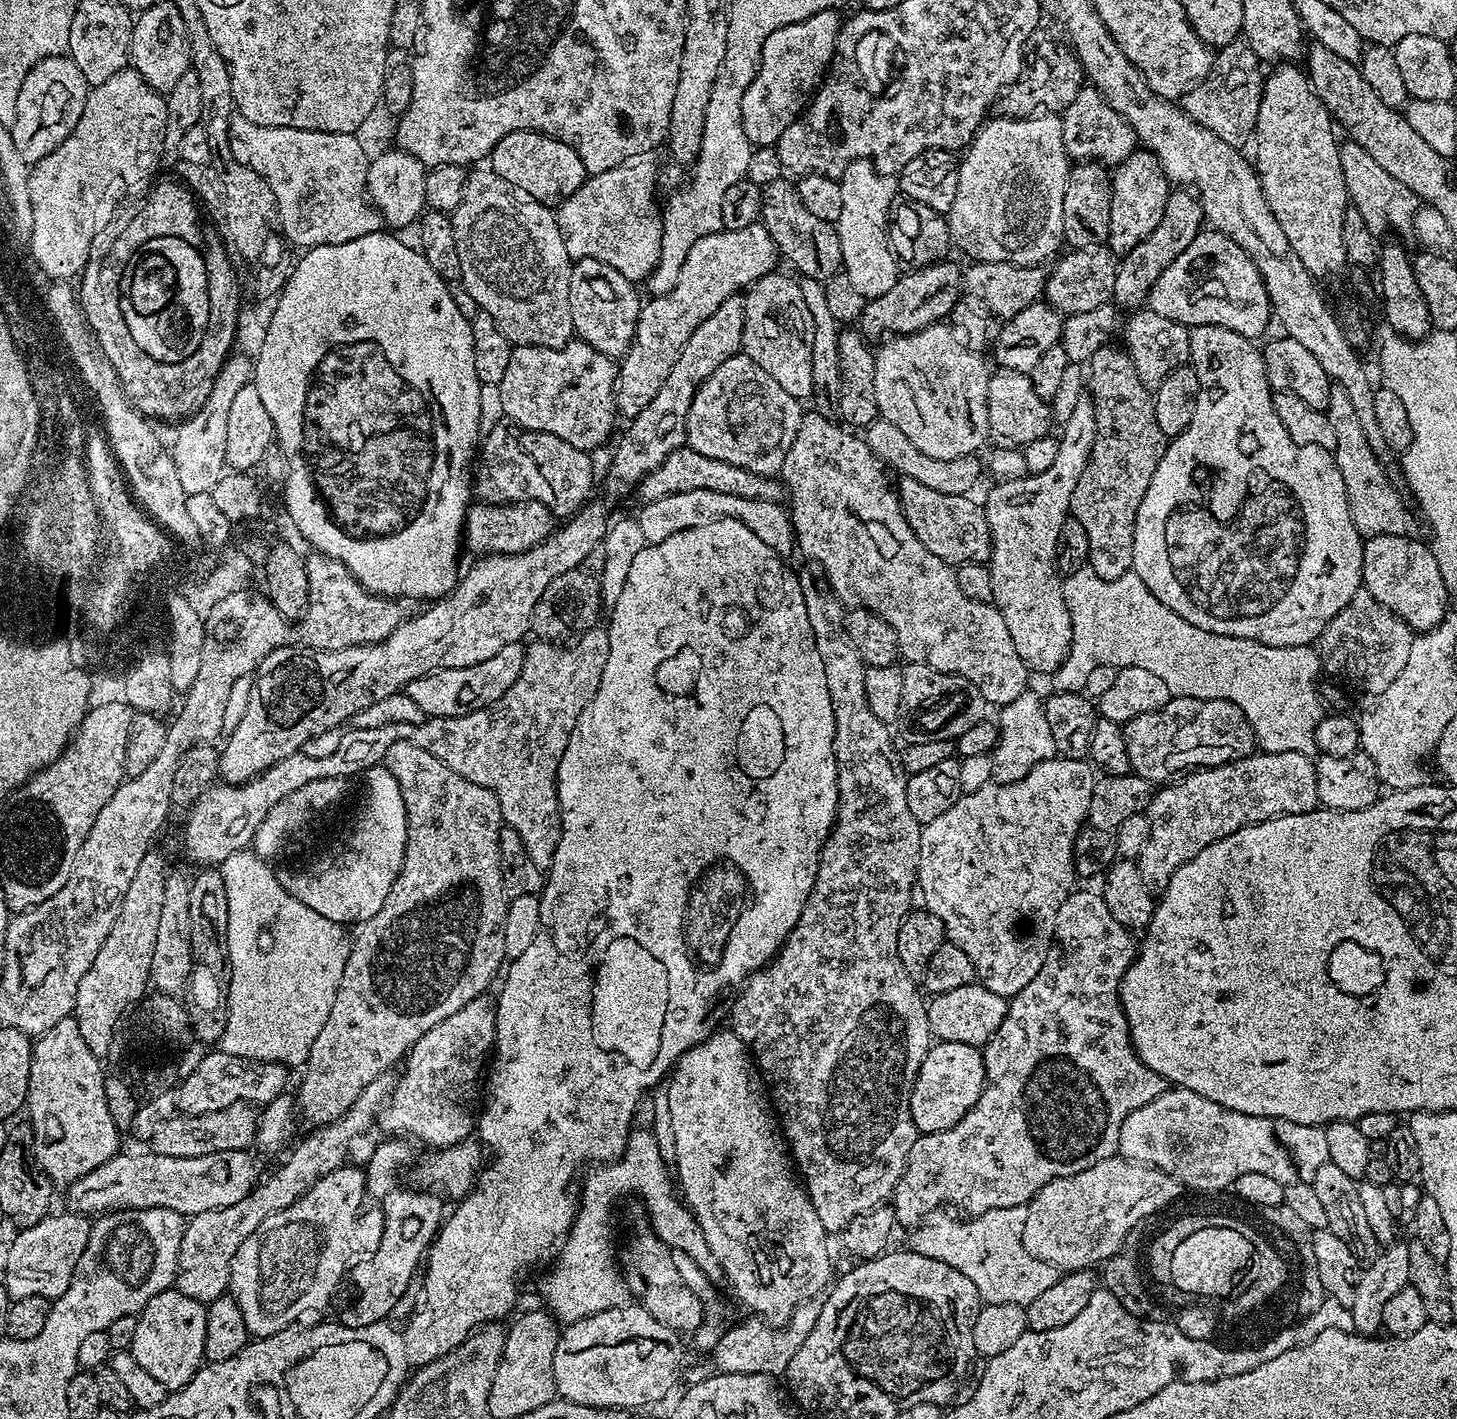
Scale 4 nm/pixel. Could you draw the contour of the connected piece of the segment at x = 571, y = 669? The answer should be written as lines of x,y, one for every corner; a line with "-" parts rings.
597,626
587,628
571,642
560,643
543,638
535,642
537,644
529,643
525,647
522,674
518,674
518,682
506,690
497,704
491,704
488,708
474,710
465,716
430,716
420,724
398,722
373,728
349,727
338,750
326,758
306,758
301,750
290,758
282,758
282,762
270,766
260,776
247,780
245,784
213,784
187,809
185,816
188,817
184,820
185,854
196,866
223,864
226,858
243,853
251,845
256,827
262,818
266,818
266,814
270,814
270,810
274,810
274,806
278,806
278,802
296,790
302,790
302,786
308,782
318,782
318,778
349,778
348,776
356,776
359,772
360,775
367,773
369,768
377,767
383,761
386,750
390,750
394,742
409,740
414,742
414,746
422,746
422,750
430,750
434,758
446,762
454,774
462,774
462,778
493,792
498,798
501,821
518,832
522,846
526,846
526,854
530,854
530,862
534,862
534,866
541,870
546,870
552,864
554,850
560,841
560,803
556,793
558,762
562,762
566,742
570,742
582,710
586,710
602,682
602,670
606,670
606,654
610,654
610,638
607,627

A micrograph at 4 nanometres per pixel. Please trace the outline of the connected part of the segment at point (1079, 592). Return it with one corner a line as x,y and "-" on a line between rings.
1085,566
1077,572
1067,573
1062,583
1066,606
1070,610
1072,645
1062,666
1054,673
1055,691
1083,693
1086,677
1099,664
1109,664
1118,670
1142,666
1142,670
1151,670
1157,678
1162,678
1173,696
1234,702
1234,706
1246,714
1256,735
1256,743
1265,752
1297,752
1307,756
1316,752
1314,730
1318,730
1318,722
1326,715
1326,704
1321,689
1316,689
1316,679
1322,676
1322,669
1320,654
1315,647
1303,644
1279,648
1266,646
1261,640
1202,630
1186,622
1186,618
1178,618
1170,606
1158,602
1158,598
1150,594
1146,582
1142,582
1134,571
1127,572
1122,578
1104,580
1091,567

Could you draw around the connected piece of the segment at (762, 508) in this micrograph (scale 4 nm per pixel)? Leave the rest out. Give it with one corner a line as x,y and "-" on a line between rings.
681,494
679,496
669,496
667,500
655,500
649,504
644,504
638,513
638,519
642,526
642,534
645,541
650,544
666,542
672,534
678,534
682,530
690,530
694,526
702,526
705,520
715,520
722,516
734,516
741,520
770,550
774,550
778,555
785,558
791,557
796,544
796,531
792,529
791,515
785,507
779,503
762,502
761,500
737,500
730,494

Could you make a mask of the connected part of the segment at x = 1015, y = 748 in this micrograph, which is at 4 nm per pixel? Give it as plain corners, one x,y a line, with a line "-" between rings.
1035,690
1022,693
1018,698
1014,698
1014,702
1003,705
999,712
1000,737
997,740
996,748
990,753
992,758
992,779
998,784
1009,784
1026,778
1030,774
1030,770
1034,770
1034,766
1038,766
1038,762
1046,762
1053,759
1057,755
1056,743
1054,742
1054,734
1050,734
1050,722
1046,722
1044,700

